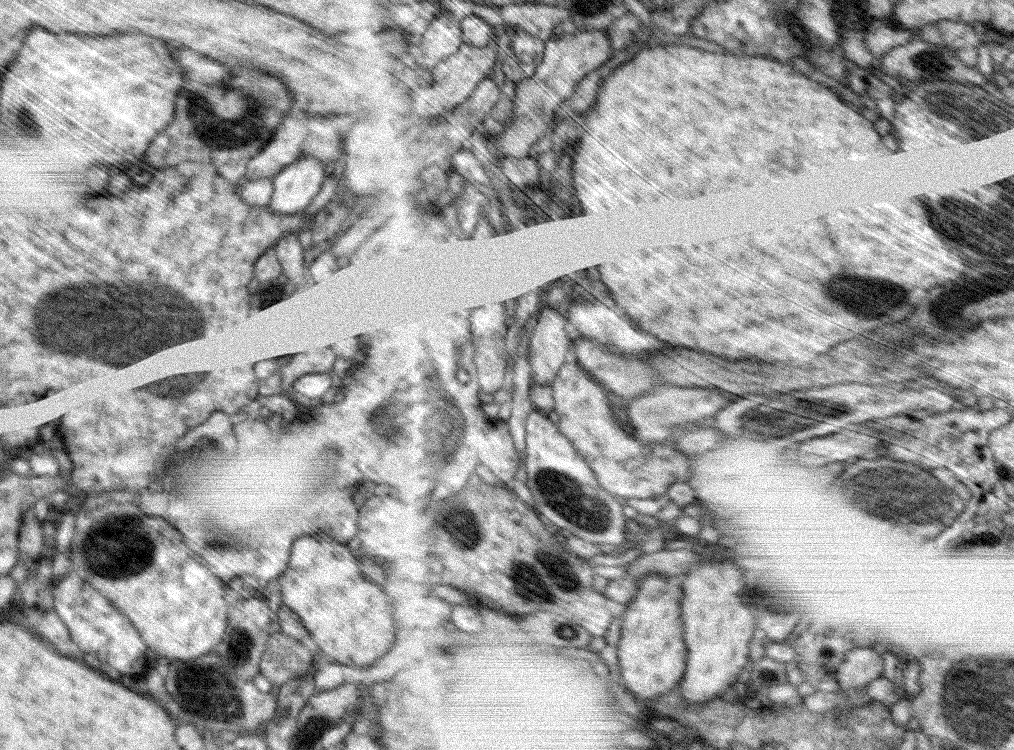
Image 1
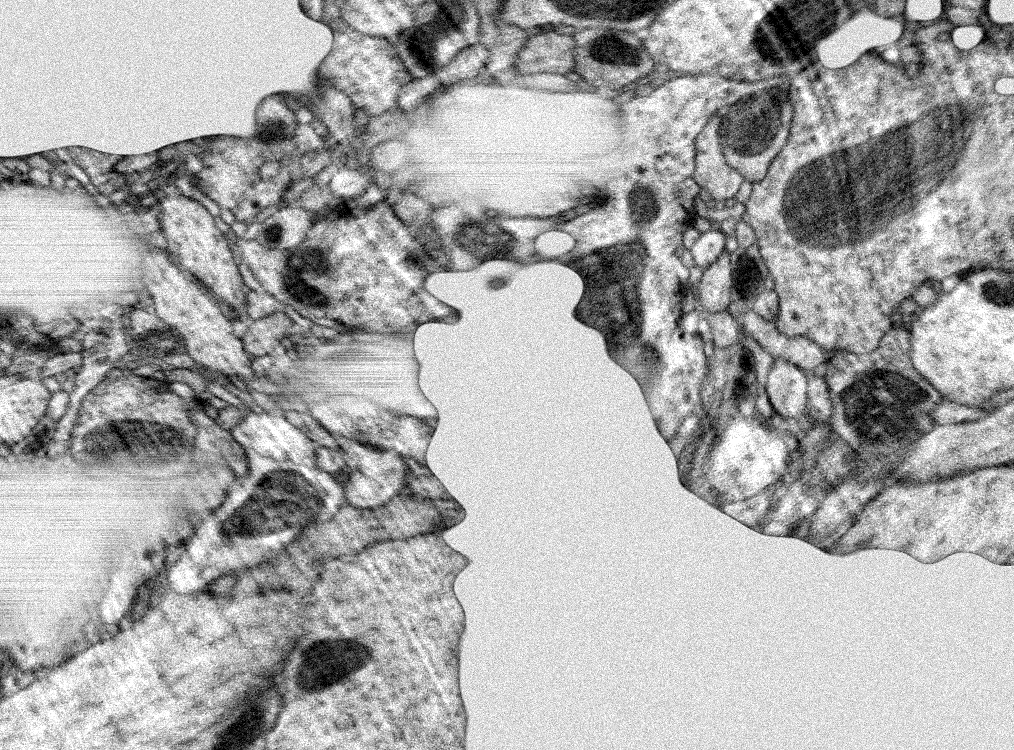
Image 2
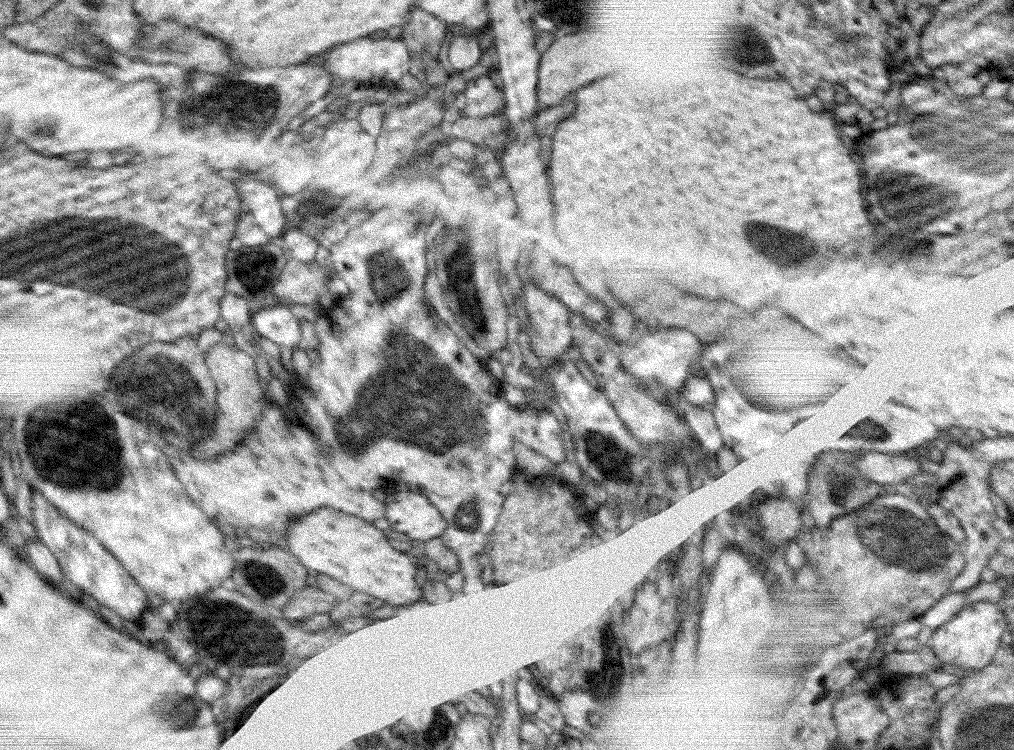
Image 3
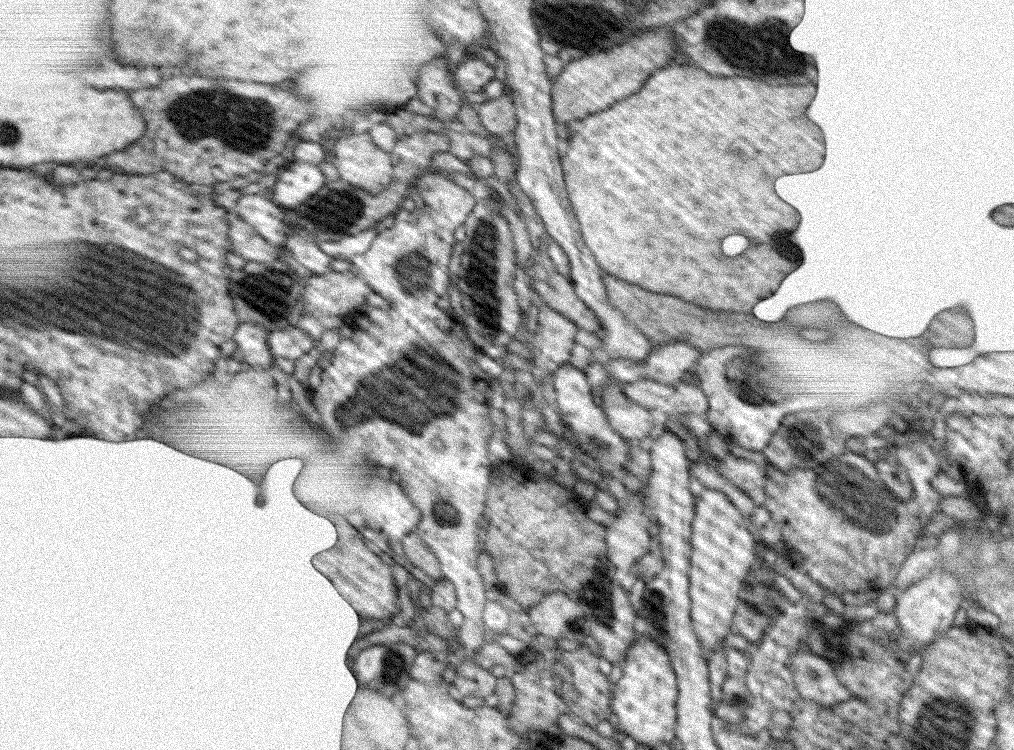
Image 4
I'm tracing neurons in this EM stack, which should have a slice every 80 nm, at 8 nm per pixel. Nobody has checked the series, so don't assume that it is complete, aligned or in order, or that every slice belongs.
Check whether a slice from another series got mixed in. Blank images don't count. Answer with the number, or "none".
none

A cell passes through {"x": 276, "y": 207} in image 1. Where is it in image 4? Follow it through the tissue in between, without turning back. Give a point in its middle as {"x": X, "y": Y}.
{"x": 303, "y": 179}

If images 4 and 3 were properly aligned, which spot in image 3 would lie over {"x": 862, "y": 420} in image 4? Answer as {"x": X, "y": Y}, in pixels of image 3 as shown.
{"x": 906, "y": 465}

